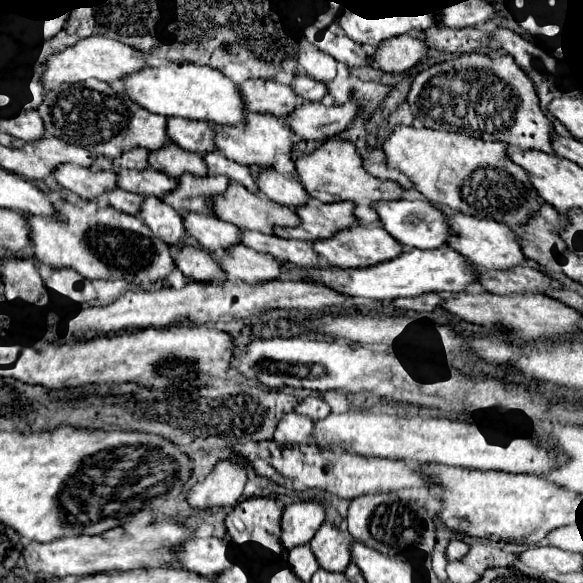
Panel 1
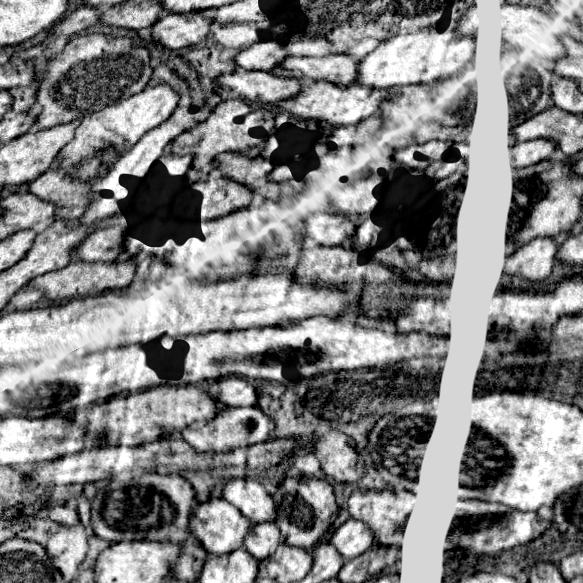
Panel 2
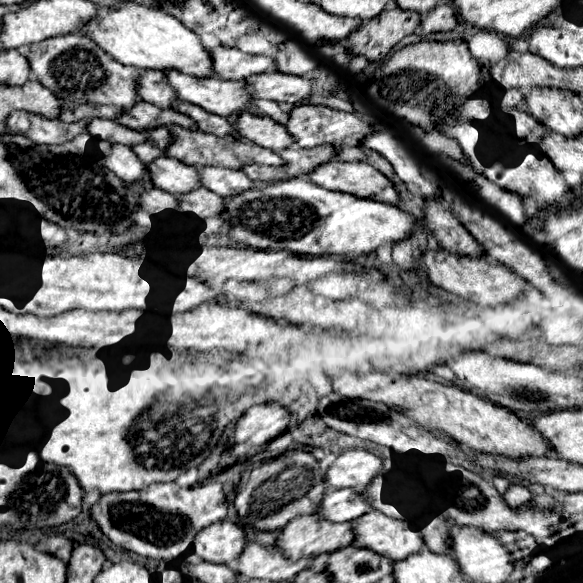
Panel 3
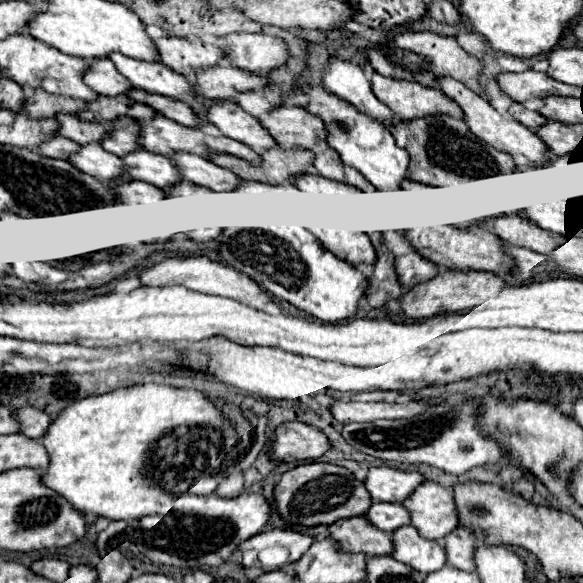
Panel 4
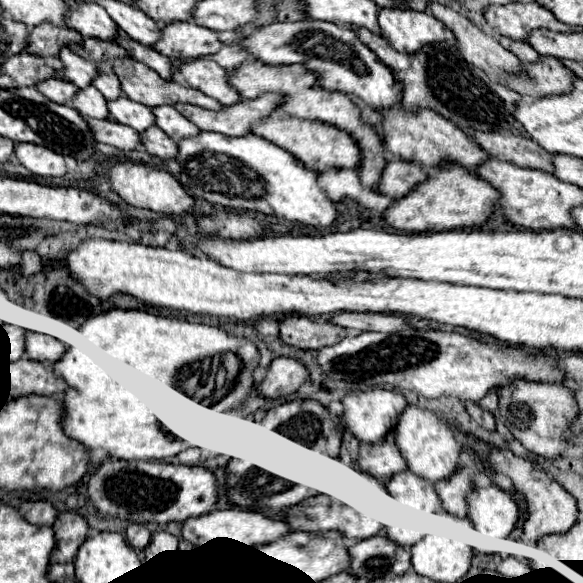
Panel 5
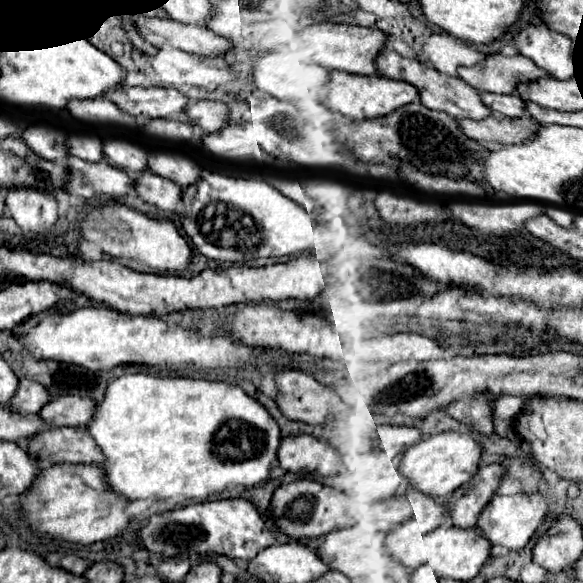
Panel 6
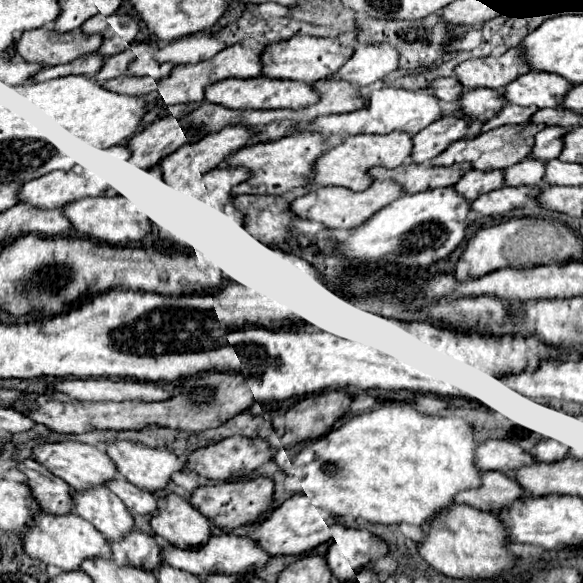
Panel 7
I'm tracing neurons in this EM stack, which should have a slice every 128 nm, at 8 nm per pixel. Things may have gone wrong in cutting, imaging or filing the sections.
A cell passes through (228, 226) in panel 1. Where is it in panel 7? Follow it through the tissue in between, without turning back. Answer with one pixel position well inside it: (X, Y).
(526, 173)

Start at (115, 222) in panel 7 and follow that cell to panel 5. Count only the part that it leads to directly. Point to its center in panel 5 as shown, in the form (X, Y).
(538, 199)

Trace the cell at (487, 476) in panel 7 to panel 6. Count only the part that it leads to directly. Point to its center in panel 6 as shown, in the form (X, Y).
(55, 446)

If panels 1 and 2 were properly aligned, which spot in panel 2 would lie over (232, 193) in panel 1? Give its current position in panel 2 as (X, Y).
(328, 163)

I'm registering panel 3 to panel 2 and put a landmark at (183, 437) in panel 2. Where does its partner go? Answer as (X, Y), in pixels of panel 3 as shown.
(394, 421)

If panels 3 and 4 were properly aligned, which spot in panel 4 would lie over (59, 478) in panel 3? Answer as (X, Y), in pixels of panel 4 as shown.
(45, 506)

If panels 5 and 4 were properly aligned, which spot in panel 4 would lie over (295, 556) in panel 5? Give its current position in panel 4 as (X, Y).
(349, 561)

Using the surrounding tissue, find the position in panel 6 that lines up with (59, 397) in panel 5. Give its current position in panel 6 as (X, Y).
(66, 465)

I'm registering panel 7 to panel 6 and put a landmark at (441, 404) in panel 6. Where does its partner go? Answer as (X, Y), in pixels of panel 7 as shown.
(108, 433)

